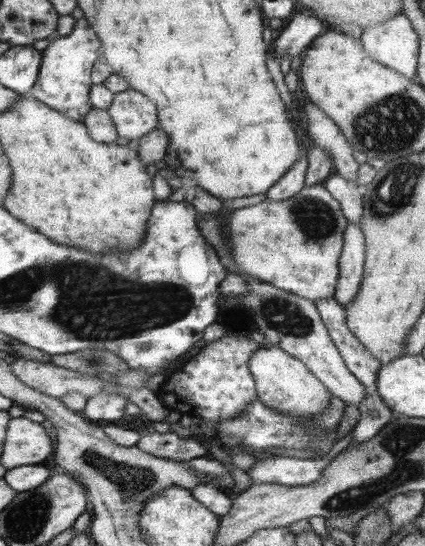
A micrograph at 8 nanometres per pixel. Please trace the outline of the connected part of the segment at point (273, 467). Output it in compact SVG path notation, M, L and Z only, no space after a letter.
M353 428L332 446L325 458L296 459L275 455L271 458L258 458L258 461L246 473L259 484L282 484L288 487L314 483L329 461L348 447L353 439Z

